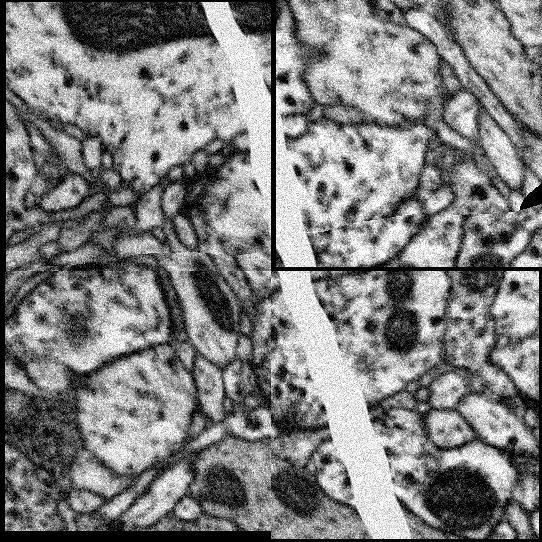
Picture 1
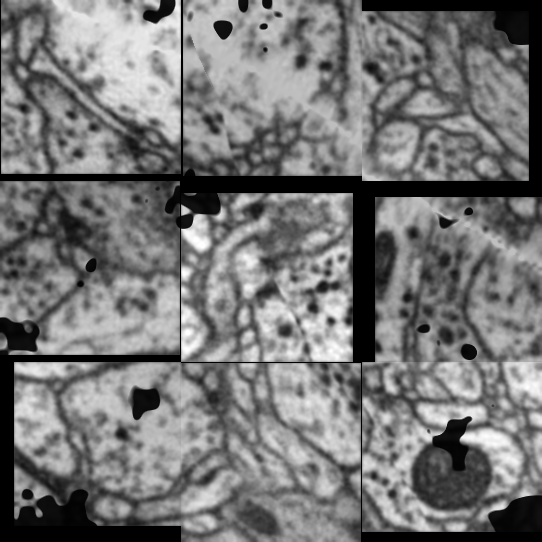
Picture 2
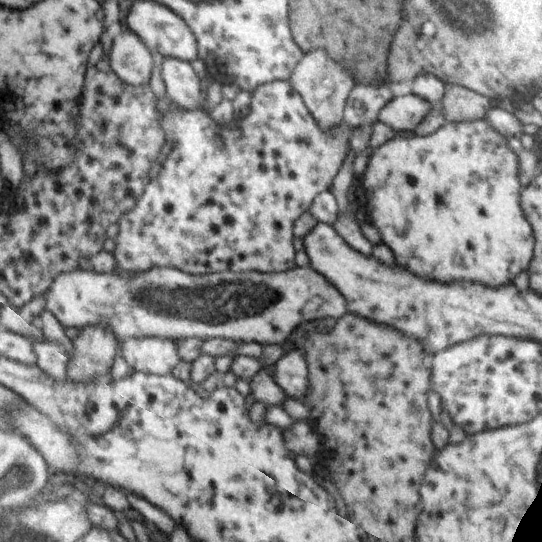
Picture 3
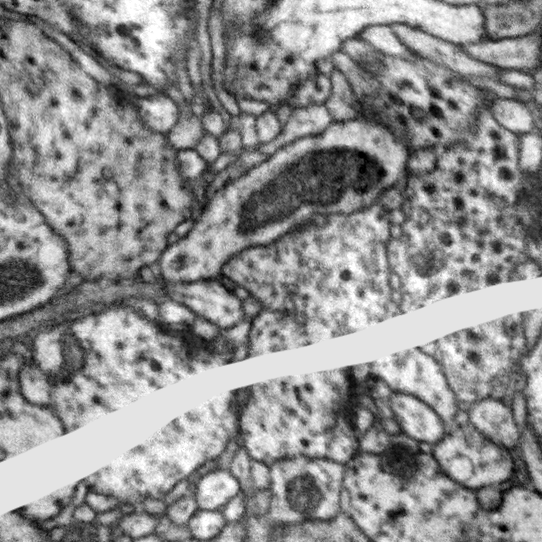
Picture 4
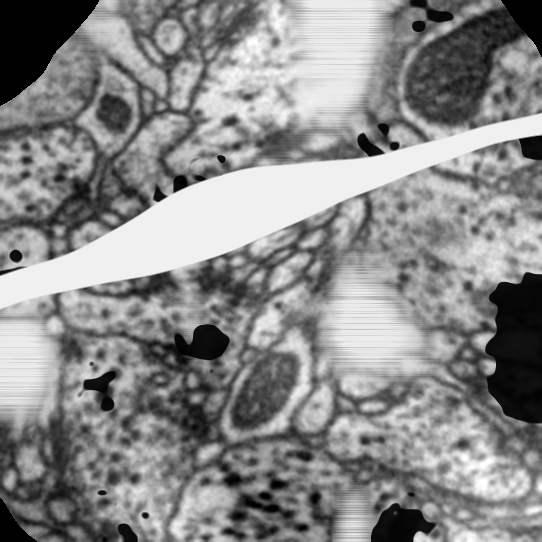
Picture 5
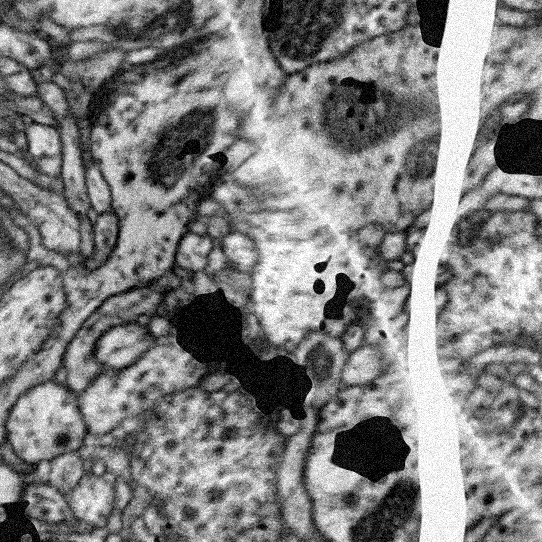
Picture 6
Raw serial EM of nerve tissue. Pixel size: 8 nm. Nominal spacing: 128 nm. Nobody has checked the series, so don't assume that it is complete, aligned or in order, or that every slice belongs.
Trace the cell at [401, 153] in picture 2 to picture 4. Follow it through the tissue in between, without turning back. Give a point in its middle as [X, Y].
[335, 172]

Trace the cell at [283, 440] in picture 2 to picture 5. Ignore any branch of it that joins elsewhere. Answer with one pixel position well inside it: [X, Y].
[112, 117]

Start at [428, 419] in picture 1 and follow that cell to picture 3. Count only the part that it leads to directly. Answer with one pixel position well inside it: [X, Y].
[165, 33]

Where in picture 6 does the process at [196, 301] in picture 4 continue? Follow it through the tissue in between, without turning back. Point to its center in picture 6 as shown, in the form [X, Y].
[190, 255]

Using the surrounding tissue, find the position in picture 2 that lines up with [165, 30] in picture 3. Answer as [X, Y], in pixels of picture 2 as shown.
[453, 413]

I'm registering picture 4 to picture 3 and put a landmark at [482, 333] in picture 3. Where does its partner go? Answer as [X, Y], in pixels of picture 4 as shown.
[33, 297]

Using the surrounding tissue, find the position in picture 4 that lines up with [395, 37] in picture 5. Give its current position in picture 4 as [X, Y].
[25, 328]

